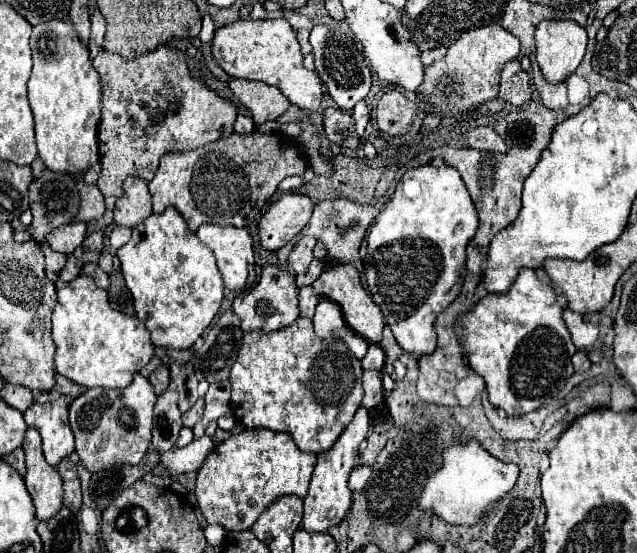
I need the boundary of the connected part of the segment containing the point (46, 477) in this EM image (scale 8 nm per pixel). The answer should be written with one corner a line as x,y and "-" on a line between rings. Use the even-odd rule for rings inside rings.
29,428
23,440
27,474
25,484
37,508
37,520
49,520
61,510
63,480
55,466
49,466
43,458
41,436
35,428

